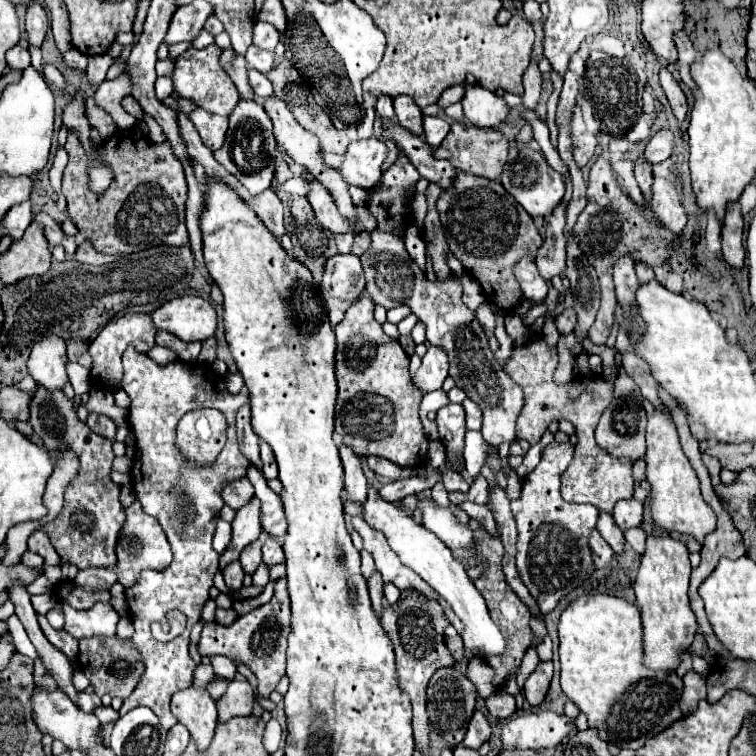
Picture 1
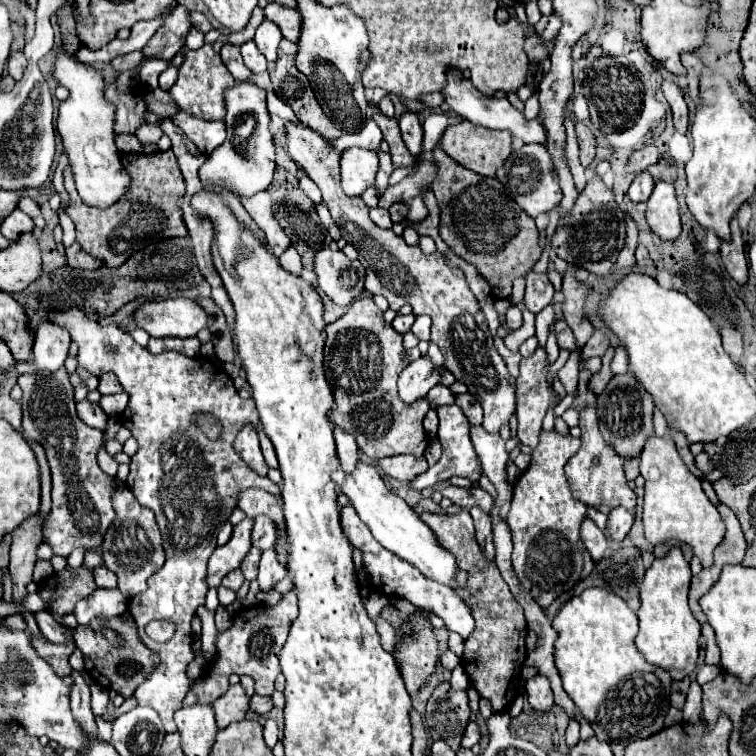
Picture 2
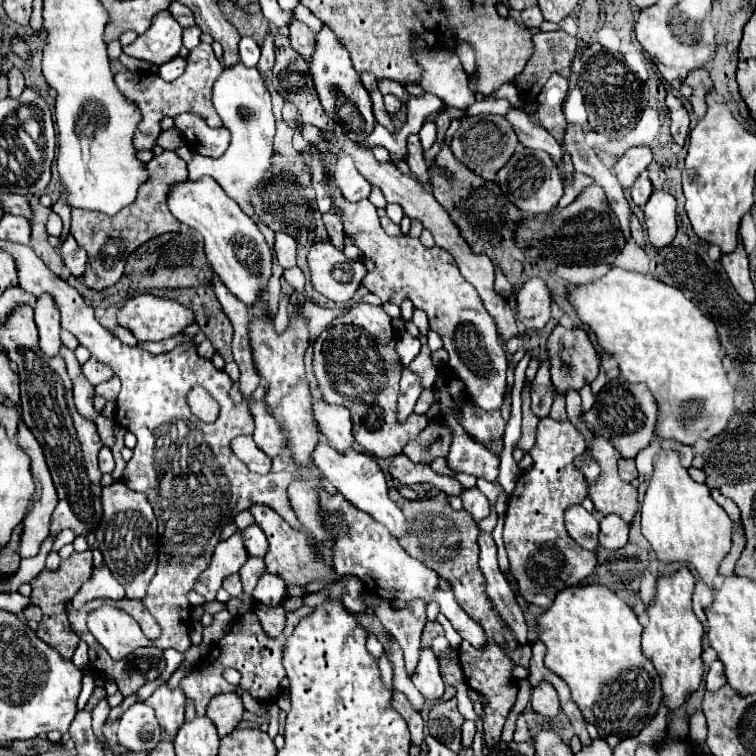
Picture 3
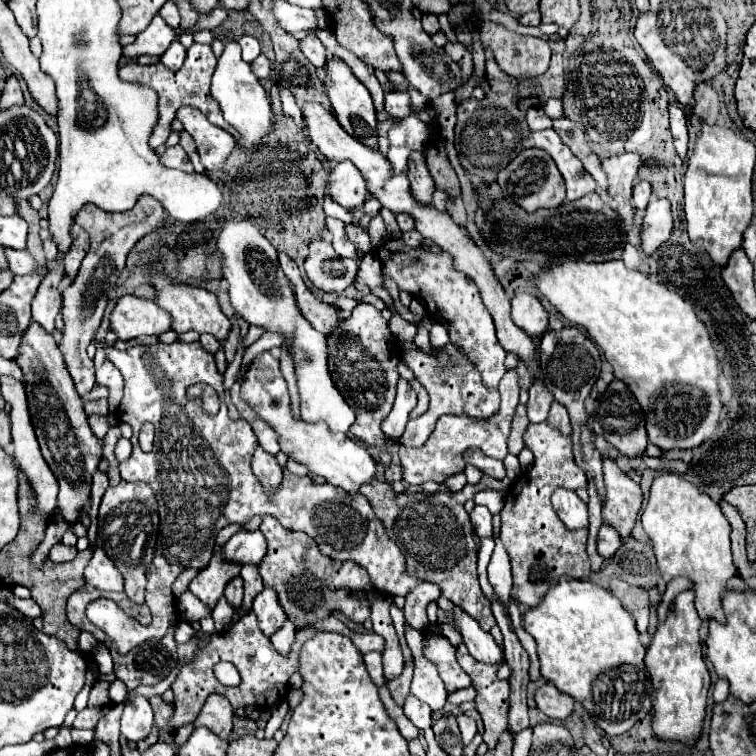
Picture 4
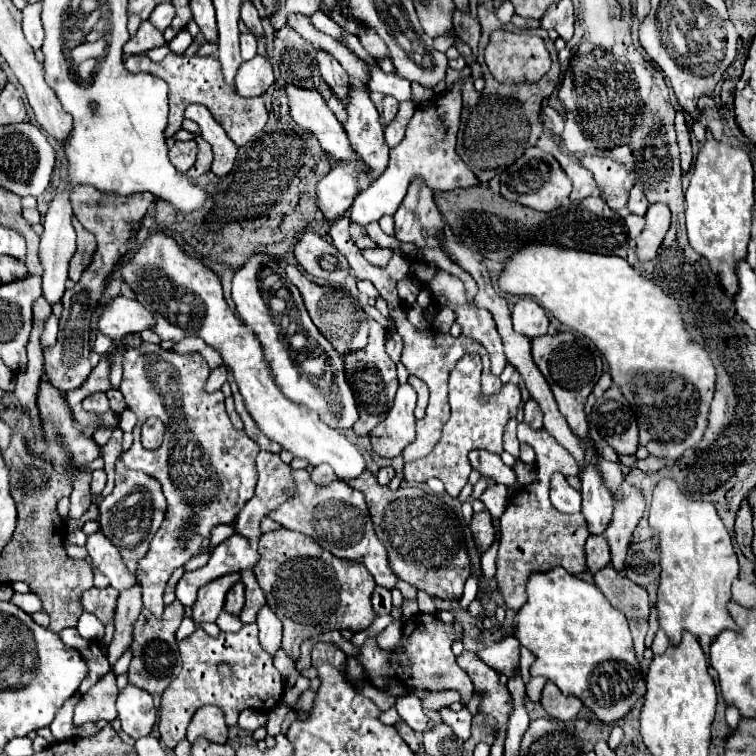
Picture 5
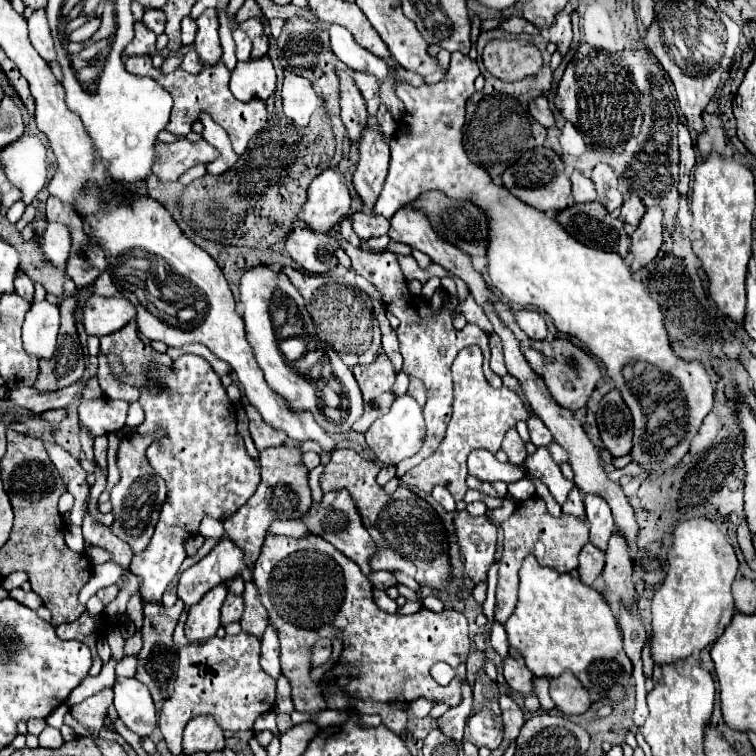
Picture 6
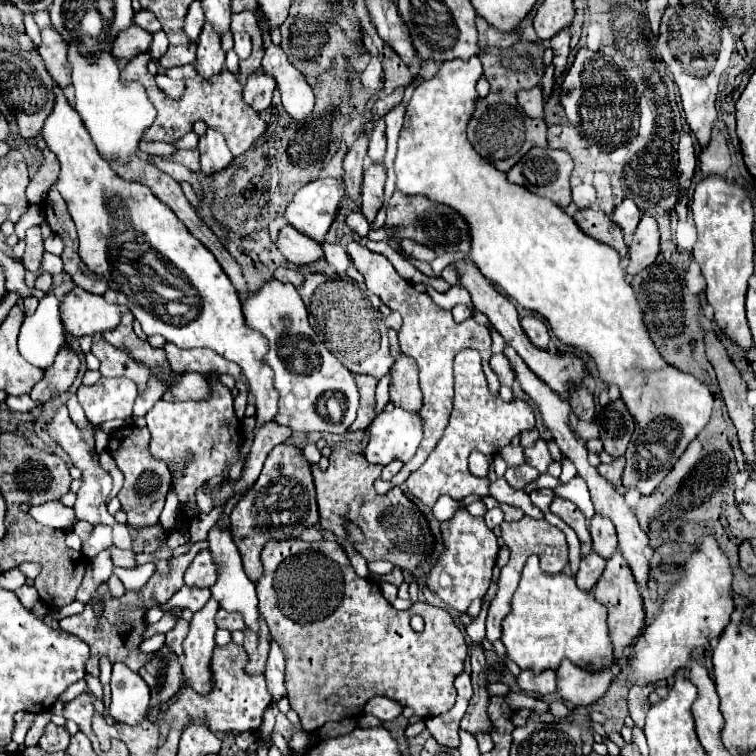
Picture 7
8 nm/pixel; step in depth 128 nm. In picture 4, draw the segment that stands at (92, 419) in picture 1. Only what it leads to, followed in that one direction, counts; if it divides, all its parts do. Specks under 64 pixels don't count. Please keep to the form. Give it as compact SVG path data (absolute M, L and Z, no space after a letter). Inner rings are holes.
M148 194L140 196L132 210L126 210L120 214L110 214L96 206L84 206L76 214L76 224L80 224L90 236L90 250L80 266L76 280L62 292L64 294L64 302L62 302L64 336L58 348L64 352L64 362L68 364L68 372L80 396L86 396L94 388L94 362L88 358L86 346L92 342L100 326L100 320L106 308L108 290L116 286L132 246L146 234L162 228L164 222L166 222L164 206L154 196L148 196Z

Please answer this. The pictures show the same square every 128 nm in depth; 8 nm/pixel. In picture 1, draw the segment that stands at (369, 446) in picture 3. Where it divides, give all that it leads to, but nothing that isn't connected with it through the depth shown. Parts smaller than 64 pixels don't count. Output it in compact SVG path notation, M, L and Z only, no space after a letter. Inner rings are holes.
M360 298L348 310L344 320L334 328L336 332L336 380L338 380L338 400L336 400L336 432L344 436L356 456L380 456L400 468L418 468L426 464L428 438L418 420L418 406L422 392L412 384L408 374L410 358L400 346L384 334L382 326L374 320L374 302L370 298Z

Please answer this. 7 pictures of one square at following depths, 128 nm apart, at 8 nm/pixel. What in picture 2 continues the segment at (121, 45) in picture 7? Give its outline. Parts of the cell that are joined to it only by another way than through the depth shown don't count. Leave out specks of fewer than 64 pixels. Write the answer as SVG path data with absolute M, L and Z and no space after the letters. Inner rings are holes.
M180 6L160 26L160 30L148 40L148 44L142 48L142 54L152 58L172 60L184 48L184 40L190 30L192 30L190 10L186 6Z

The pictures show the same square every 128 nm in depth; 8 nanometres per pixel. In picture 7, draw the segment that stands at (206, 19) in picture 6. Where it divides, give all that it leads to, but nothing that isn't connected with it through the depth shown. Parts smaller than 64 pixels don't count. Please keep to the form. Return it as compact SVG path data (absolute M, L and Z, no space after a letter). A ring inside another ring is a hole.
M210 22L202 26L200 38L196 42L196 70L202 78L212 80L212 76L218 76L224 68L224 50L220 44L220 34L212 28Z

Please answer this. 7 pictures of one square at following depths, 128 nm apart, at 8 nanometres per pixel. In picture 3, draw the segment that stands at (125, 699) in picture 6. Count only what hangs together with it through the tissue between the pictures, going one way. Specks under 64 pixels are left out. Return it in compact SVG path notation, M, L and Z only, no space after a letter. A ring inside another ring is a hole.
M142 702L130 706L118 720L118 744L130 752L150 752L162 736L154 710Z

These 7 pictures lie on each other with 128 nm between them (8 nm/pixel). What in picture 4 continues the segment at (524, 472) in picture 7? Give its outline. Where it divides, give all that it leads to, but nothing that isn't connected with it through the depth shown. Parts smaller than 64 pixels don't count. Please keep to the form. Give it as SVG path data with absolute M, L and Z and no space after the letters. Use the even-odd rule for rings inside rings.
M478 448L474 450L466 450L464 452L464 462L466 464L474 464L482 474L486 476L492 476L492 478L498 478L502 480L506 476L506 470L504 470L504 464L502 460L494 460L494 458L488 458L484 452L480 452Z

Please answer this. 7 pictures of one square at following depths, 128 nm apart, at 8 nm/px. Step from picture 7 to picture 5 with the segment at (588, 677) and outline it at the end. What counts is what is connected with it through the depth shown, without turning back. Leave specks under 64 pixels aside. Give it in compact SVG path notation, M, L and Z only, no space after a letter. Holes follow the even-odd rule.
M548 682L542 690L542 698L540 698L542 708L556 720L568 722L572 718L576 718L576 714L582 710L582 702L576 696L564 696L562 692L558 692L556 684Z

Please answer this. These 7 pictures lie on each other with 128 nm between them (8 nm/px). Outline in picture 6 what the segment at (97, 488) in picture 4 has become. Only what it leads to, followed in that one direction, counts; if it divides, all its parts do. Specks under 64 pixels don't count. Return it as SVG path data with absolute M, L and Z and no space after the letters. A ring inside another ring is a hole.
M98 436L94 440L94 458L96 458L96 464L102 468L104 474L106 474L106 450L108 450L108 438Z

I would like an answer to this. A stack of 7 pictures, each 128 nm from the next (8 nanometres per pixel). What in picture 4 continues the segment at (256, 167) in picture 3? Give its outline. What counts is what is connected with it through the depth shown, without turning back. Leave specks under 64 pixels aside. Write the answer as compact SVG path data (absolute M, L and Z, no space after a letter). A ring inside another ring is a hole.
M230 40L224 44L224 54L218 60L216 72L212 76L212 98L218 102L224 120L228 124L232 124L238 130L238 140L236 146L242 152L248 150L256 150L258 148L258 140L262 140L264 136L268 136L270 128L272 128L272 114L270 114L270 98L268 92L264 90L264 86L260 84L260 80L252 74L252 66L246 64L240 58L240 46L236 40Z

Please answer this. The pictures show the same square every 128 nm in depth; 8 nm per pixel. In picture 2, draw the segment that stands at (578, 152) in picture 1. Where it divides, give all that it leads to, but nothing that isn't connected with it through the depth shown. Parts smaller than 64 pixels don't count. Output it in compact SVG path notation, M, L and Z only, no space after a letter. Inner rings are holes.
M576 124L576 134L578 134L578 142L580 142L580 162L584 168L588 168L594 160L594 134L586 124Z

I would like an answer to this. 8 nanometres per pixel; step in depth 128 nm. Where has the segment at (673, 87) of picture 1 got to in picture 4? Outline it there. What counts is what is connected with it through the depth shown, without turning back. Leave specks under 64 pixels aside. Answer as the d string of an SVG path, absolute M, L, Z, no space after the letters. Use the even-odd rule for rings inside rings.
M670 104L668 106L670 110L670 130L672 130L672 136L674 136L674 146L676 146L676 152L686 158L686 150L688 150L688 128L686 128L686 114L684 110L678 106L678 104Z

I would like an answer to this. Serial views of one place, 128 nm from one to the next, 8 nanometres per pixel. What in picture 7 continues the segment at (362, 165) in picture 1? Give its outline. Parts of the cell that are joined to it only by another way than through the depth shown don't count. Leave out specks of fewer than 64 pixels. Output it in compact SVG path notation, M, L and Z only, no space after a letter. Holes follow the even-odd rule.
M318 178L296 192L284 218L300 232L314 240L324 240L342 204L340 184L336 178Z

